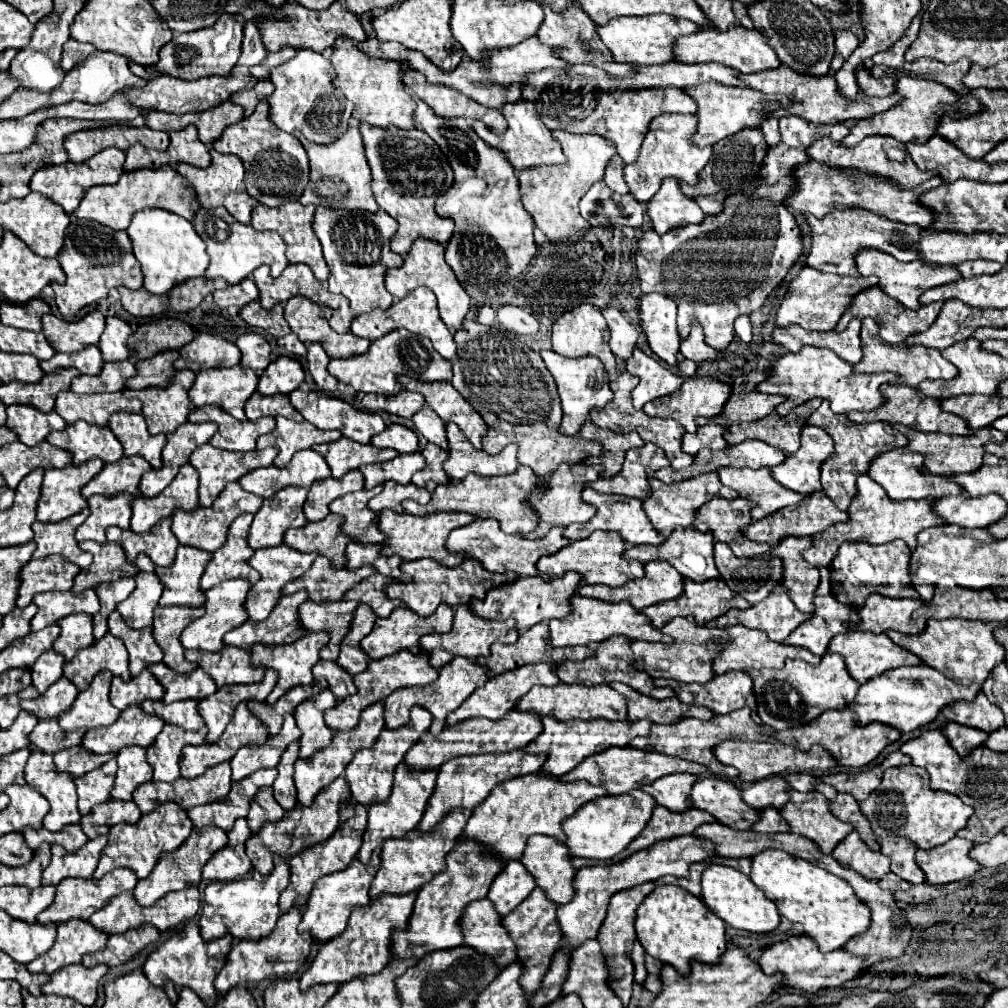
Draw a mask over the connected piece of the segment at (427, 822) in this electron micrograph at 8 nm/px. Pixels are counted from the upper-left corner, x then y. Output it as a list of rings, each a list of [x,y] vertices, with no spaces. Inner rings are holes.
[[[511,750],[505,754],[503,752],[491,752],[491,754],[481,754],[481,756],[455,756],[455,758],[447,760],[439,768],[437,786],[435,786],[435,792],[433,792],[429,804],[427,804],[427,810],[423,814],[419,828],[431,830],[453,808],[463,806],[463,808],[473,810],[491,794],[491,790],[499,782],[505,782],[509,778],[517,778],[517,776],[523,776],[529,772],[537,772],[545,760],[547,760],[547,754],[529,754],[525,750]]]

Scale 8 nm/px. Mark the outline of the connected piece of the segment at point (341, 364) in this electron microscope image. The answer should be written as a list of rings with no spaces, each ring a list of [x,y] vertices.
[[[393,330],[381,336],[379,340],[373,340],[369,350],[355,358],[335,358],[329,362],[329,372],[345,382],[351,384],[357,392],[377,392],[377,394],[395,394],[399,390],[397,376],[405,374],[415,380],[423,382],[435,382],[435,380],[451,380],[451,362],[441,358],[433,348],[431,342],[423,336],[411,334],[407,330]]]

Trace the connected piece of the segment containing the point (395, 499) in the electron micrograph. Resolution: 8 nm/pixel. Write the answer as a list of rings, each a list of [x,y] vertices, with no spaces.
[[[389,480],[389,482],[385,482],[383,492],[377,494],[375,498],[371,498],[369,504],[371,504],[373,512],[381,512],[383,508],[391,508],[393,512],[403,512],[403,506],[401,506],[403,500],[415,500],[419,504],[427,504],[431,500],[431,492],[427,492],[425,488],[419,488],[415,484],[403,486],[403,484]]]

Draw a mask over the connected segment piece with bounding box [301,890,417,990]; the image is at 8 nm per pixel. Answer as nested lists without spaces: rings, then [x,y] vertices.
[[[417,890],[407,894],[379,894],[367,906],[353,908],[345,932],[323,942],[311,966],[301,974],[303,990],[315,984],[331,984],[331,982],[343,984],[359,974],[381,972],[391,962],[393,932],[407,928],[415,898],[417,898]]]

